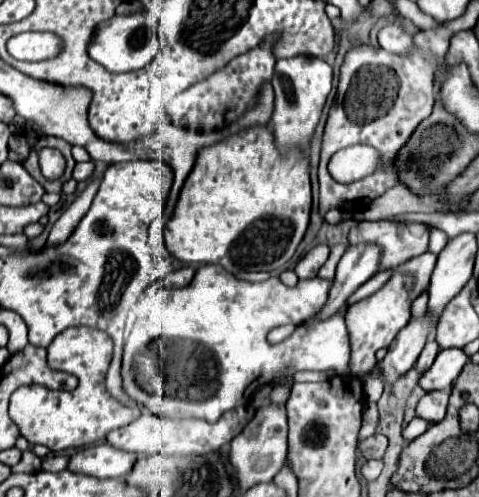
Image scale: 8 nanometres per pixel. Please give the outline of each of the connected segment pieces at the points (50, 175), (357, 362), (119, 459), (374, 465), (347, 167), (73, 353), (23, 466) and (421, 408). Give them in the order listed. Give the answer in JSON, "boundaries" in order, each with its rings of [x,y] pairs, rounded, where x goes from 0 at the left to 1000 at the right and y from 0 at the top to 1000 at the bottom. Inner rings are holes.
{"boundaries":[[[[88,300],[84,304],[84,340],[96,360],[117,360],[134,344],[134,320],[121,312],[117,300]]],[[[889,505],[873,517],[839,529],[835,537],[827,537],[818,557],[781,594],[727,614],[718,642],[722,642],[722,658],[727,658],[727,674],[731,674],[731,734],[727,738],[731,738],[735,755],[768,751],[772,742],[781,742],[781,734],[789,730],[785,706],[797,698],[810,698],[818,690],[818,682],[831,674],[831,666],[852,650],[856,614],[881,586],[889,586],[906,533],[910,533],[910,513]]],[[[200,895],[200,899],[180,899],[154,911],[142,928],[142,948],[150,952],[171,952],[171,956],[192,956],[205,964],[242,964],[259,960],[271,952],[280,940],[288,915],[263,911],[234,903],[230,895]]],[[[764,928],[756,936],[756,956],[764,968],[781,968],[797,948],[797,928]]],[[[735,292],[706,304],[689,328],[685,344],[704,366],[729,370],[781,348],[797,336],[793,308],[772,292]]],[[[150,658],[134,662],[100,694],[100,734],[117,746],[138,746],[163,759],[167,775],[154,787],[109,787],[96,779],[63,775],[42,779],[21,799],[21,839],[38,855],[42,871],[63,895],[96,895],[104,907],[134,907],[154,899],[175,899],[213,887],[225,867],[267,855],[288,843],[292,823],[271,823],[230,799],[217,779],[217,755],[230,738],[234,682],[209,662]]],[[[54,907],[54,911],[46,915],[46,924],[42,924],[42,932],[25,940],[25,948],[29,948],[29,952],[67,952],[67,948],[79,948],[79,944],[84,944],[84,932],[88,932],[88,928],[84,928],[67,907]]],[[[902,787],[889,791],[868,815],[868,839],[894,847],[894,855],[910,855],[910,847],[927,843],[939,787]]]]}

